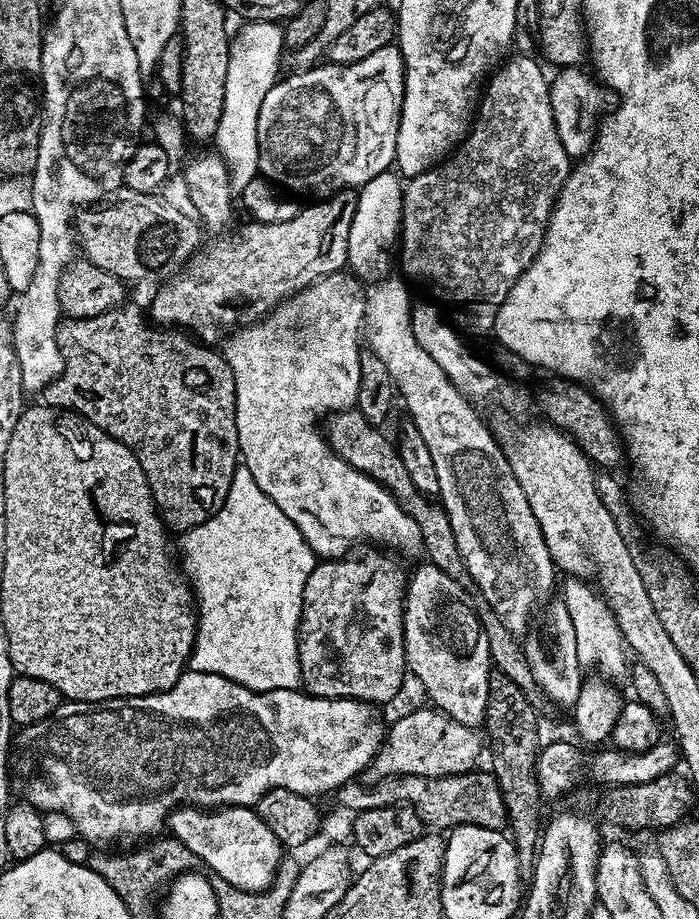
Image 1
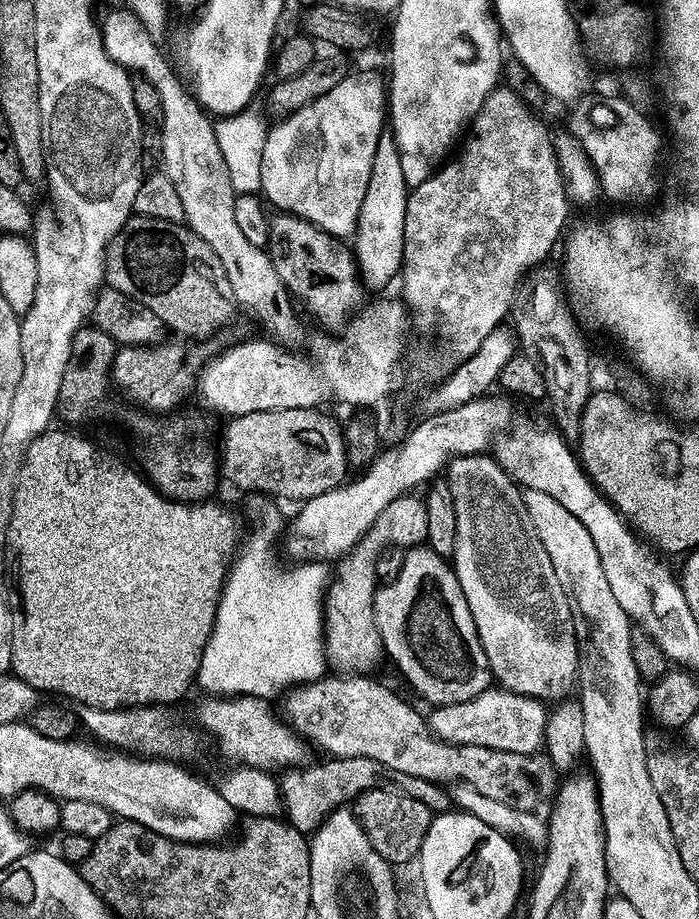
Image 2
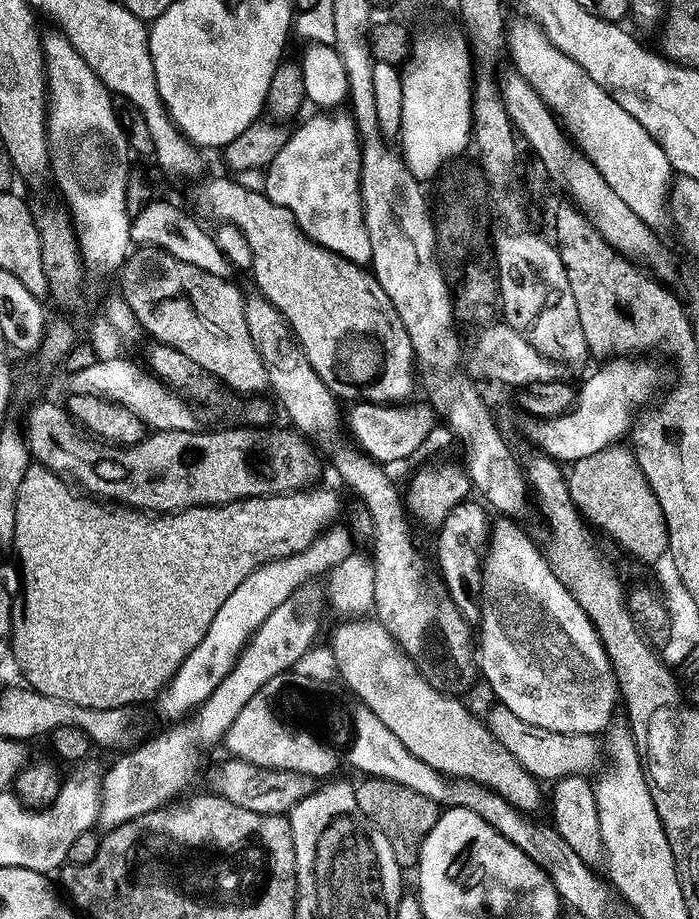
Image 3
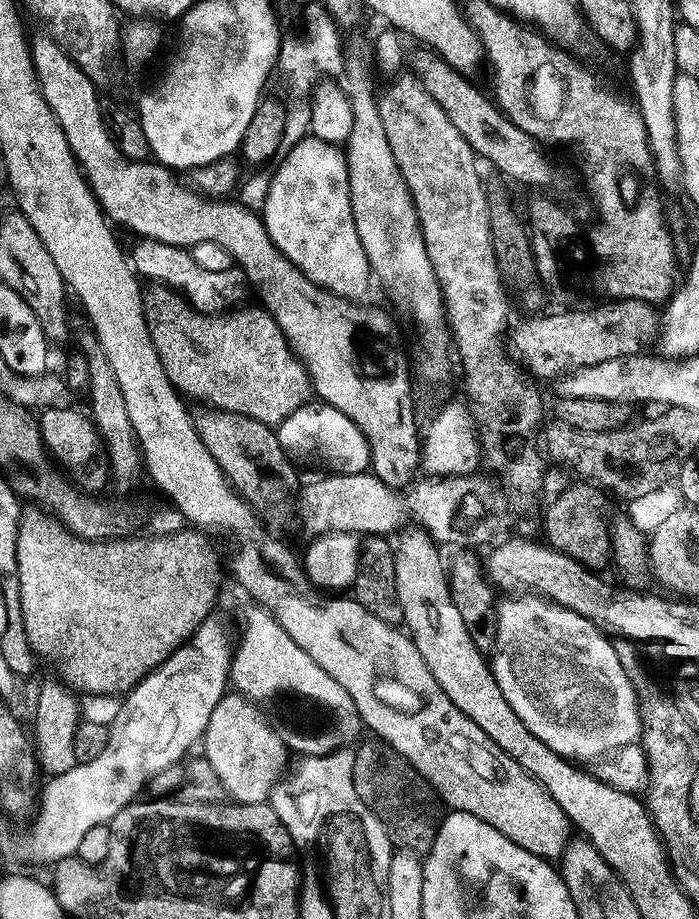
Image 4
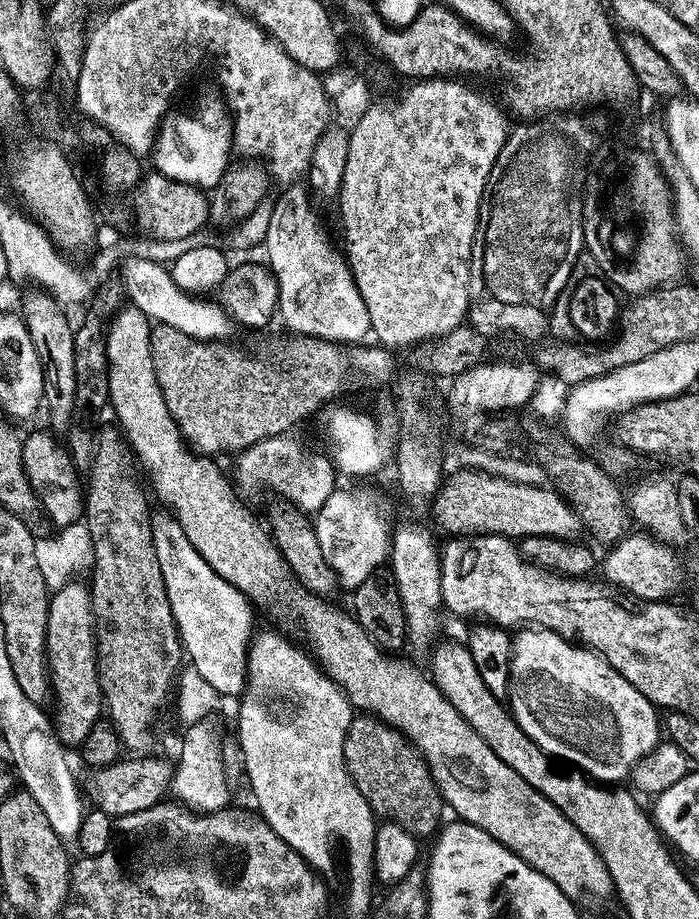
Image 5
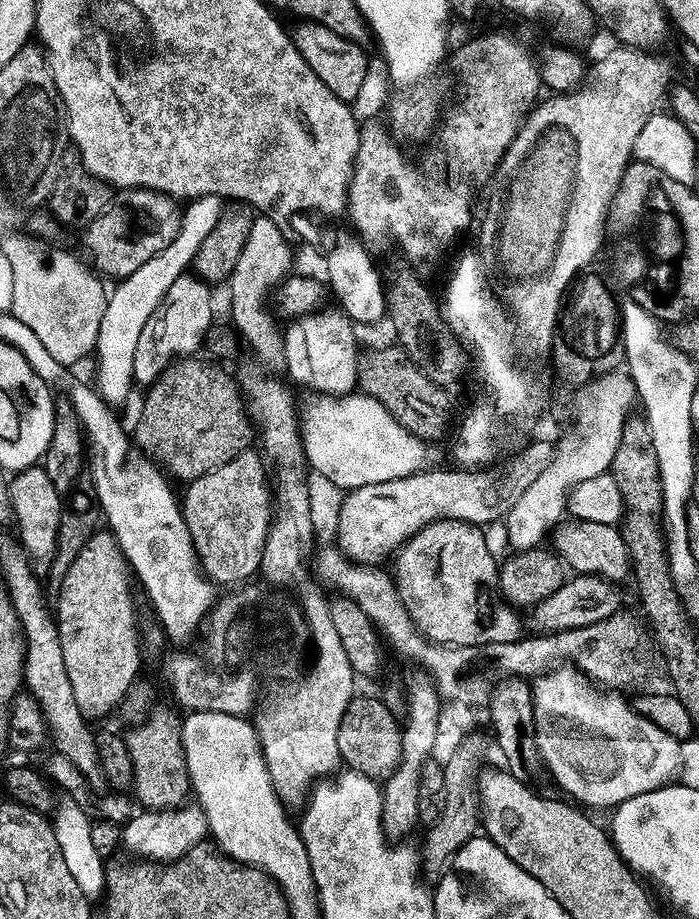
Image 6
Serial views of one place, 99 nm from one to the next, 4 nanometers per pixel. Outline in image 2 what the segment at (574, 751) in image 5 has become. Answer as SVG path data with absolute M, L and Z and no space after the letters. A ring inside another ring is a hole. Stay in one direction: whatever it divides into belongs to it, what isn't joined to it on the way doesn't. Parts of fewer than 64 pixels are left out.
M484 452L470 453L468 455L453 455L446 465L447 472L448 484L446 484L446 490L452 495L454 514L457 515L456 541L453 544L450 563L455 570L455 576L458 578L459 585L462 587L462 594L466 594L466 602L470 608L470 614L474 614L474 626L478 626L478 638L486 650L491 675L495 679L497 676L501 680L497 681L505 689L518 695L537 698L547 698L546 696L549 696L552 700L564 697L569 692L571 686L573 689L578 678L578 669L582 664L578 636L576 640L577 621L574 617L571 601L562 588L562 583L558 582L553 563L549 555L546 554L546 549L541 539L535 533L534 524L530 520L530 514L527 513L526 506L523 504L521 485L496 461L492 454L485 454Z

